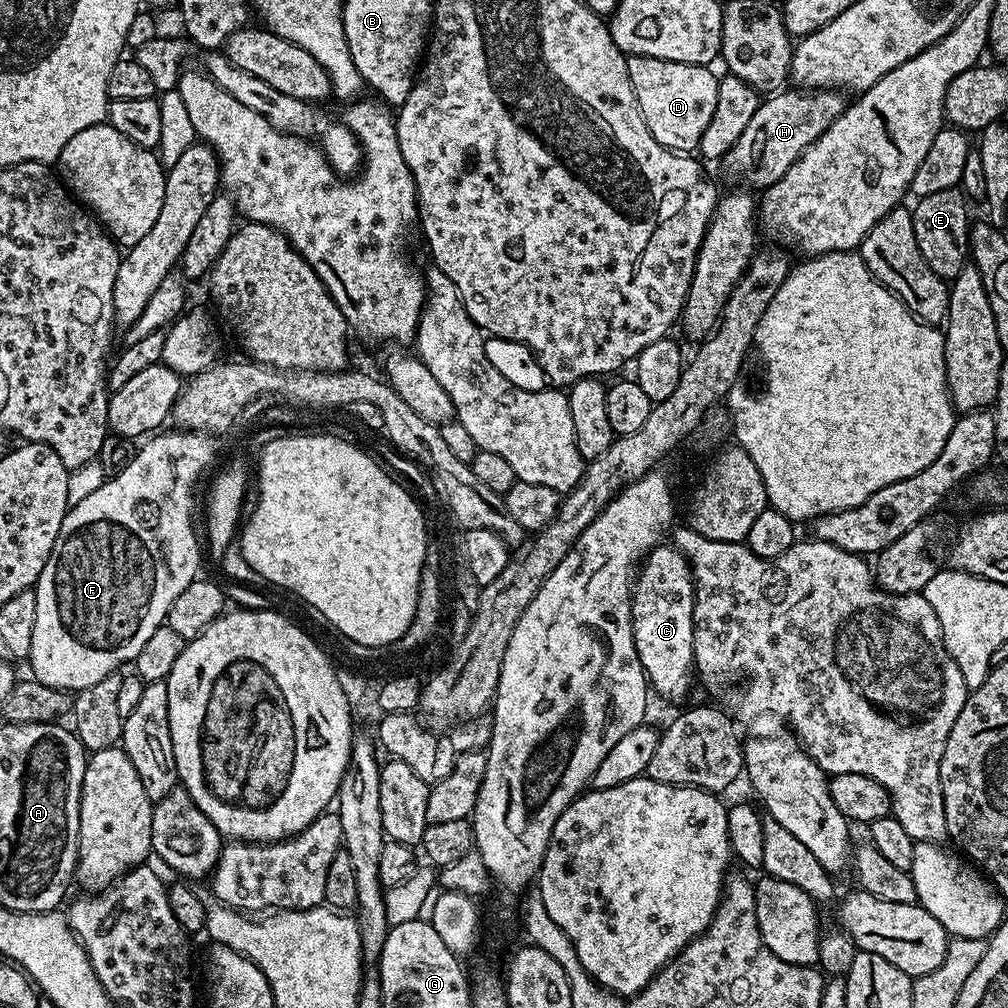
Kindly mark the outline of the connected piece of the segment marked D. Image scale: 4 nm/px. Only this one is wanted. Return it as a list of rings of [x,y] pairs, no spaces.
[[[649,56],[629,59],[630,82],[646,126],[656,141],[672,152],[692,154],[699,149],[700,139],[714,115],[718,99],[720,81],[712,70],[703,64],[670,62]]]

